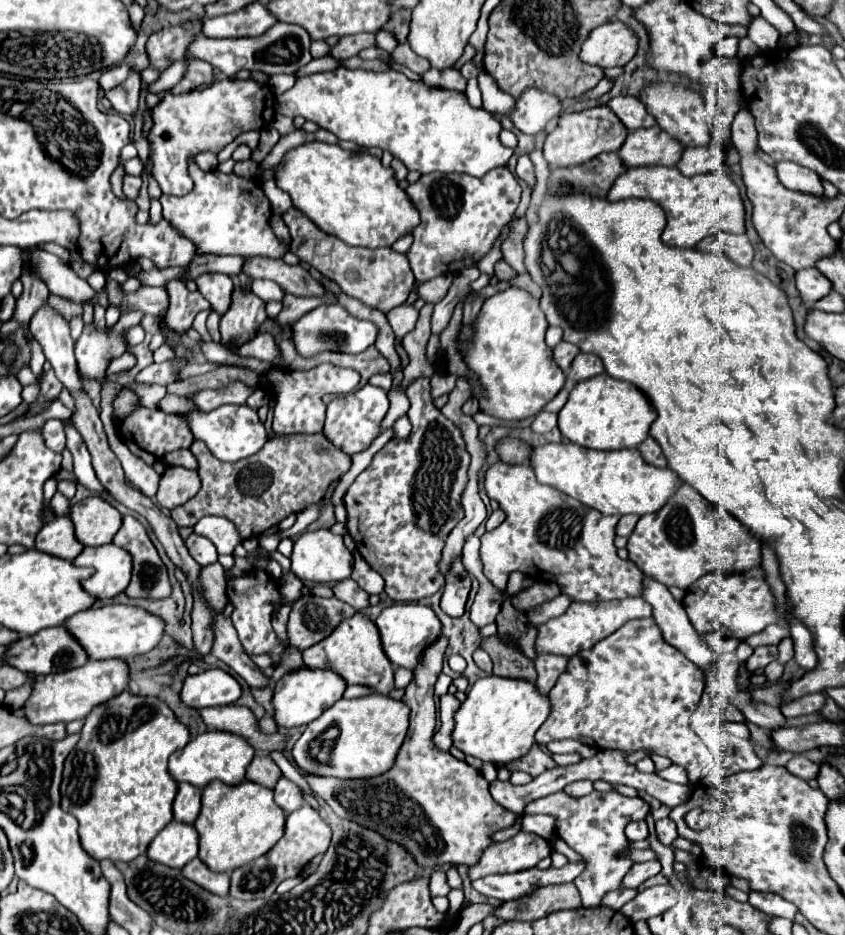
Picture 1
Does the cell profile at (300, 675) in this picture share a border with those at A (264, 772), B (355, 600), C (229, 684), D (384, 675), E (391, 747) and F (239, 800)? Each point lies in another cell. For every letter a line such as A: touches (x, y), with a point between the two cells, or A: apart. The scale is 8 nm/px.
A: apart
B: apart
C: apart
D: touches (330, 670)
E: touches (324, 711)
F: apart

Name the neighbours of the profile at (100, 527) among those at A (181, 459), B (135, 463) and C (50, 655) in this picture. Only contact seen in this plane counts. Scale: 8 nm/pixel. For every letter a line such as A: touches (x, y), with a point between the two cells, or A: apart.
A: apart
B: apart
C: apart

